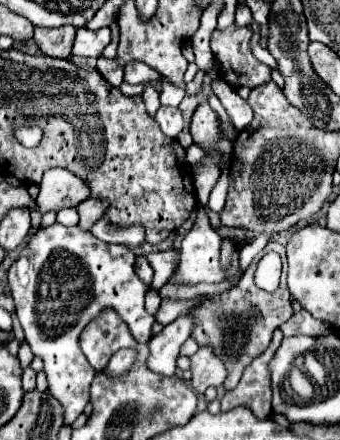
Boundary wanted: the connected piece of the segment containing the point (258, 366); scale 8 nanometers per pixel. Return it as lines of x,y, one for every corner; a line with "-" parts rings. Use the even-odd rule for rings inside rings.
275,330
269,348
259,354
243,372
241,382
231,392
225,392
221,398
221,410
229,412
231,408
245,406
257,418
267,418
271,414
271,382
269,382
269,362
275,356
279,344
283,340
281,330

